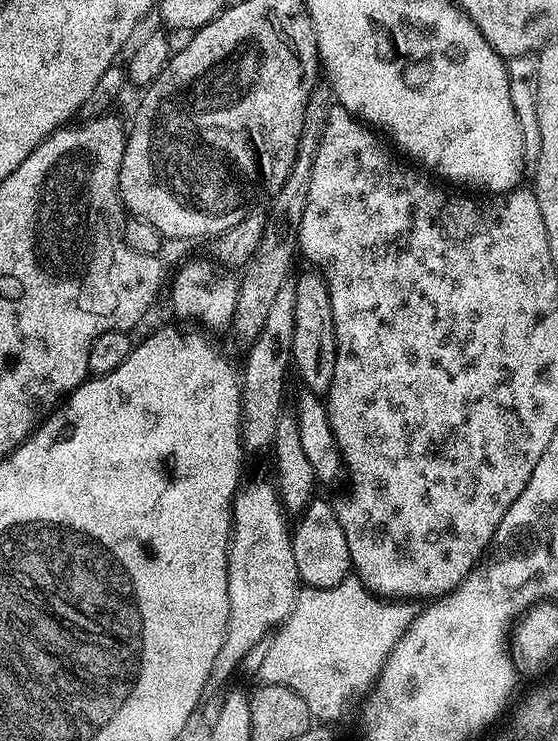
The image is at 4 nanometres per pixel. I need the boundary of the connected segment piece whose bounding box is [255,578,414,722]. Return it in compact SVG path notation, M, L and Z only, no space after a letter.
M355 578L344 580L337 588L301 587L290 614L271 633L270 650L267 651L255 679L261 685L289 687L306 700L313 717L332 722L330 720L336 720L343 714L348 699L355 692L363 693L379 676L386 658L412 624L412 608L413 605L408 602L389 602L373 596L368 587Z

